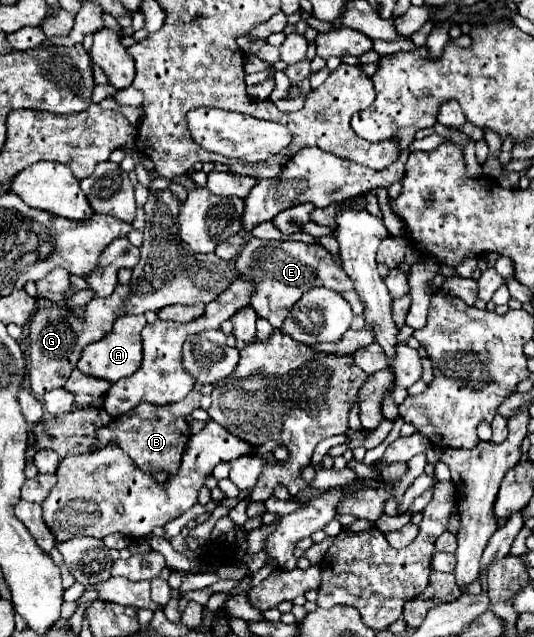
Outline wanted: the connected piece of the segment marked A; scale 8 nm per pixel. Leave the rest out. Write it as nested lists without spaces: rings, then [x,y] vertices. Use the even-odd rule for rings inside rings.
[[[144,314],[142,316],[120,316],[114,322],[114,328],[106,338],[102,338],[100,342],[94,342],[94,344],[90,344],[82,350],[82,356],[76,364],[78,370],[82,374],[106,380],[110,384],[118,382],[120,378],[126,378],[126,376],[134,374],[140,368],[140,362],[142,362],[140,332],[142,332],[144,326],[146,326],[146,316]]]

